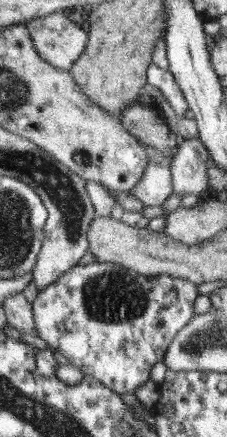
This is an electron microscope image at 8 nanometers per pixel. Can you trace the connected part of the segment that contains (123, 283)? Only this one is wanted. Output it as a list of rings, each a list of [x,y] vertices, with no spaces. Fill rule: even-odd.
[[[95,261],[70,268],[58,281],[38,291],[37,298],[31,303],[34,328],[49,348],[58,348],[72,366],[80,368],[84,376],[94,377],[118,394],[134,395],[140,385],[151,380],[152,367],[163,362],[166,349],[185,329],[184,325],[193,319],[192,305],[198,295],[194,281],[180,283],[168,274],[144,276],[116,263]]]

